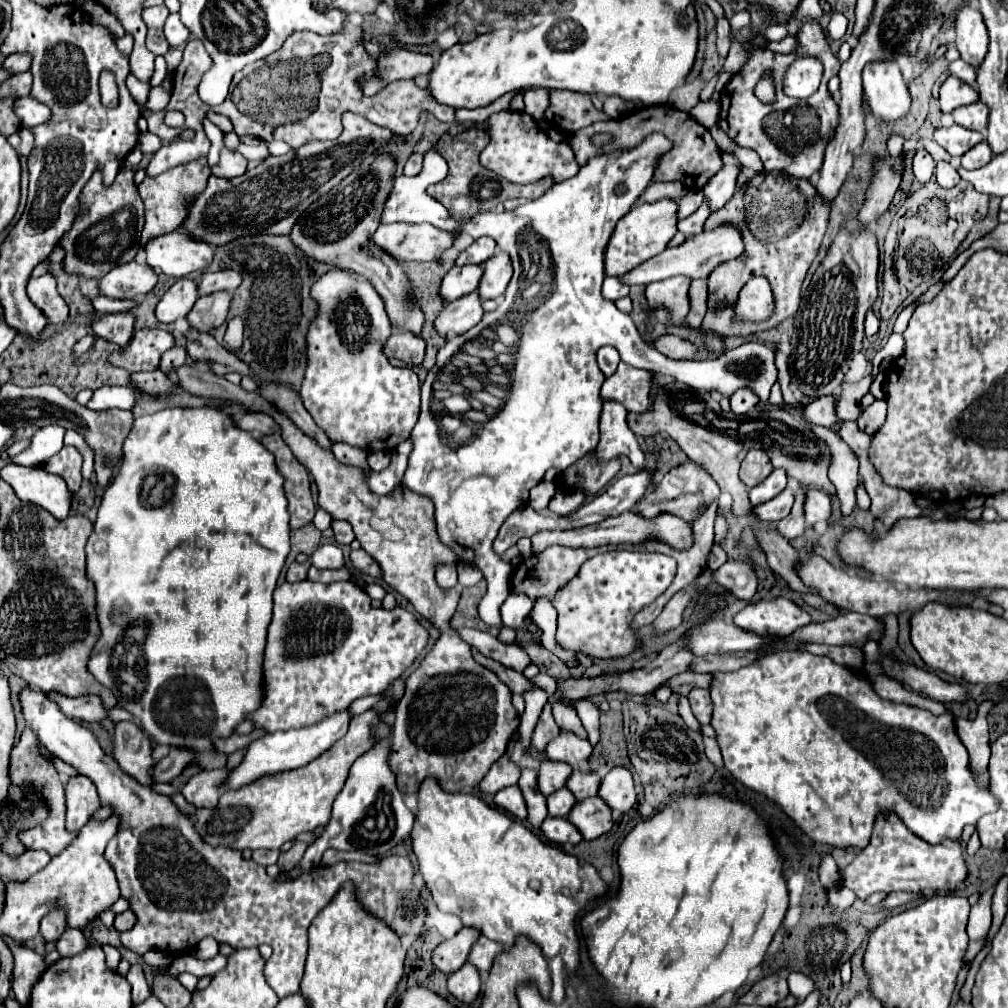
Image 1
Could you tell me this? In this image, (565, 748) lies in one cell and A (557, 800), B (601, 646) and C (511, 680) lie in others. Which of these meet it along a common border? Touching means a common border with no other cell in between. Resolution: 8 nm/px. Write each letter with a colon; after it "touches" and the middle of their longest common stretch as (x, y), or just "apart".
A: apart
B: apart
C: apart

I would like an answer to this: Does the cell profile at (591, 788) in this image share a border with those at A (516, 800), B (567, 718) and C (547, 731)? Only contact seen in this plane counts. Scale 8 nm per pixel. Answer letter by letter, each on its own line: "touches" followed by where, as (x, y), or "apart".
A: apart
B: apart
C: apart

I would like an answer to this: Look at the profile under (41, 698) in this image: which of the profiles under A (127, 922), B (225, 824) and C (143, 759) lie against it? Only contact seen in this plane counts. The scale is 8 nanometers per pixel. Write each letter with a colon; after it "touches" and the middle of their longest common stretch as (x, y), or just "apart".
A: touches (134, 924)
B: touches (210, 844)
C: touches (128, 773)

